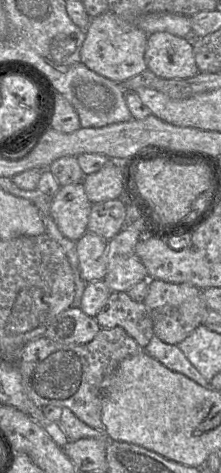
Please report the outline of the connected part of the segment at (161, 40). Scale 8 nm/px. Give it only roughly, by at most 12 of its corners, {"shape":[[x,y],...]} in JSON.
{"shape":[[148,34],[147,70],[163,79],[199,72],[193,40]]}

